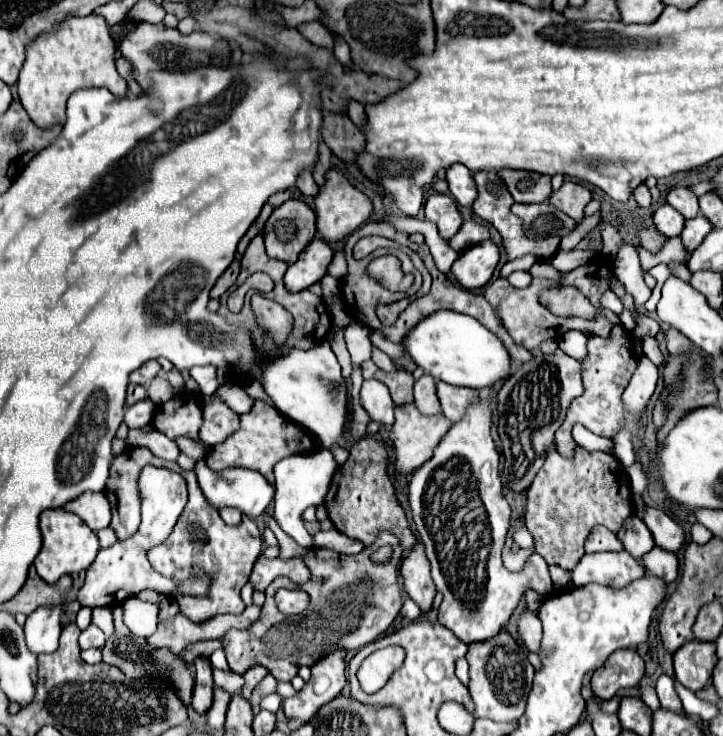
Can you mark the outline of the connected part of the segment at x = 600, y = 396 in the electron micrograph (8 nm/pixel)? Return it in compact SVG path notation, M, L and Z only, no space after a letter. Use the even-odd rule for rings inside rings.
M617 324L613 328L613 332L609 334L609 338L589 336L587 356L581 360L581 366L583 366L581 374L583 374L585 392L581 398L573 400L561 428L555 432L555 442L557 442L559 454L573 458L573 454L571 454L571 428L575 424L583 424L591 432L605 436L605 438L613 438L621 430L621 424L625 418L625 406L621 400L623 388L629 384L629 380L637 368L637 356L633 352L633 348L629 348L629 340L631 340L631 334L625 330L623 324Z

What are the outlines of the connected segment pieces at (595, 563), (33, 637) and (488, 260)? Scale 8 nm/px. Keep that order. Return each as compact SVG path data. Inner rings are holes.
M625 550L585 554L571 570L571 580L575 586L585 586L589 582L595 582L609 588L625 588L627 584L643 576L645 576L645 566L641 564L641 560L635 560Z
M61 606L39 608L27 616L25 622L25 644L27 648L39 654L51 654L59 646L61 634Z
M485 240L461 252L451 272L463 288L477 290L491 280L497 262L499 262L499 248L491 240Z

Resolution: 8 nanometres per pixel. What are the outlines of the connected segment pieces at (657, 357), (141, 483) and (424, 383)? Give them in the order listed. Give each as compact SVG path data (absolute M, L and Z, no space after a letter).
M646 336L642 339L643 354L647 356L657 367L665 363L664 357L654 337Z
M149 464L141 470L137 486L139 486L139 498L141 498L139 530L125 542L117 542L111 548L99 550L97 558L87 568L85 584L77 594L77 602L81 606L89 606L89 608L117 606L117 604L125 602L127 598L139 594L145 588L165 592L167 596L171 596L173 592L189 592L195 596L205 596L205 592L209 590L209 582L201 580L201 578L177 584L177 582L157 574L147 560L147 551L151 547L163 543L169 537L173 530L173 522L177 522L179 514L183 512L183 508L187 504L187 486L185 486L183 476L177 472L171 472L167 468L157 468L157 466Z
M423 374L415 382L415 406L419 408L421 414L425 416L435 416L441 414L437 390L435 390L435 378L429 374Z

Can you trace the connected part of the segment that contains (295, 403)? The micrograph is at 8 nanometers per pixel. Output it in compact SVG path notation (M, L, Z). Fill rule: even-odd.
M327 340L313 346L311 350L293 348L287 356L263 364L261 378L265 392L271 396L271 400L275 402L277 410L283 416L315 434L325 448L341 440L349 416L347 414L349 398L347 384L341 376L341 366Z

